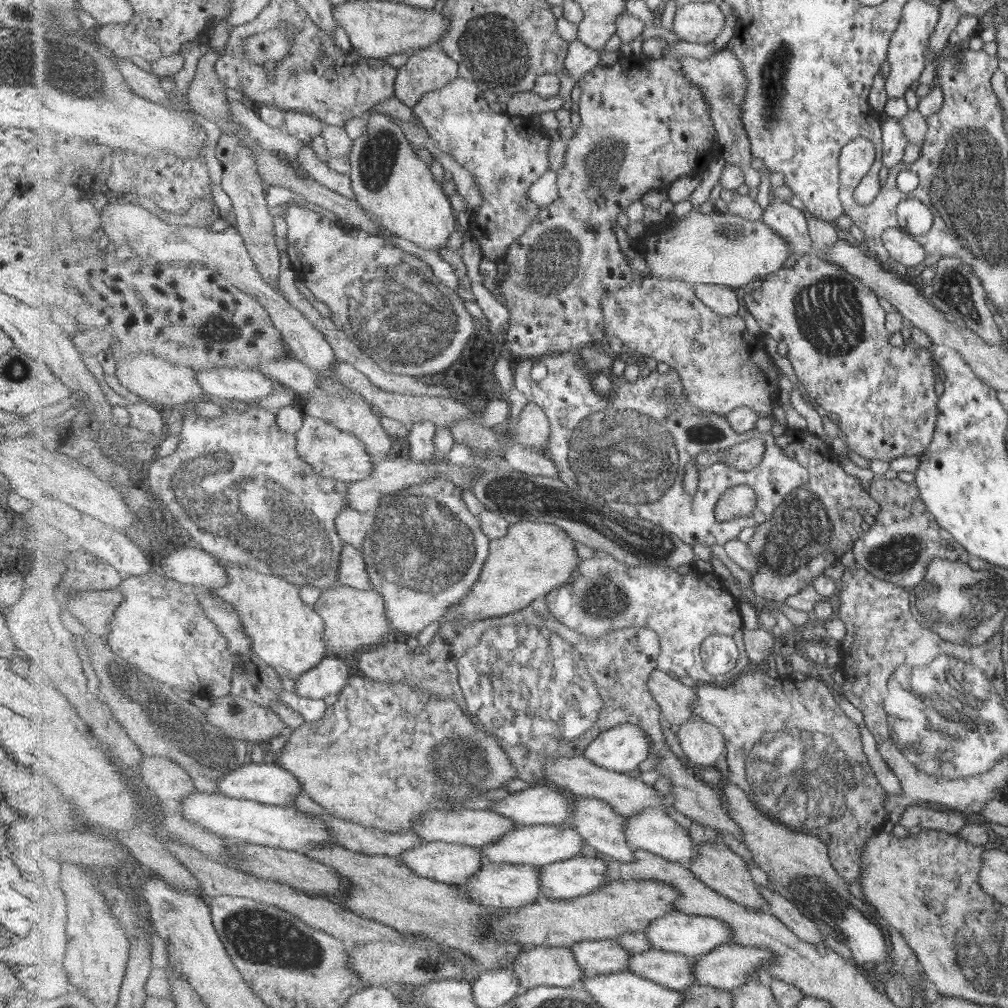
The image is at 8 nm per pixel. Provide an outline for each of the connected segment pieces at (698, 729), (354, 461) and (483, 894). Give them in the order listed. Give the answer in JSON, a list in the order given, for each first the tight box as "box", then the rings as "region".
[{"box":[676,715,727,768],"region":[[[691,715],[687,722],[680,724],[676,732],[682,754],[696,765],[707,768],[719,767],[724,763],[727,738],[719,726]]]},{"box":[296,414,376,484],"region":[[[305,414],[304,424],[297,431],[296,438],[299,456],[313,466],[317,474],[325,478],[331,477],[350,484],[369,477],[375,469],[376,459],[367,452],[367,446],[362,440],[354,434],[332,426],[322,418]]]},{"box":[461,862,543,909],"region":[[[501,862],[485,863],[475,875],[467,879],[467,884],[461,885],[465,894],[483,907],[493,909],[519,909],[530,906],[543,895],[541,890],[541,866],[531,864],[505,864]]]}]

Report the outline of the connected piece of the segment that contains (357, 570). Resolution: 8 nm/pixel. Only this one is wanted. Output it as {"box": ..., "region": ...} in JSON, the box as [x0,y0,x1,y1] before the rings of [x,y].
{"box":[339,544,371,589],"region":[[[345,544],[339,565],[340,584],[356,589],[371,588],[370,571],[367,570],[366,556],[355,545]]]}

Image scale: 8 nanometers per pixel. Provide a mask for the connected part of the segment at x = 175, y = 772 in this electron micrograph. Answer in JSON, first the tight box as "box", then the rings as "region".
{"box":[140,756,197,801],"region":[[[143,756],[140,768],[147,786],[162,800],[181,801],[197,791],[186,770],[165,756]]]}

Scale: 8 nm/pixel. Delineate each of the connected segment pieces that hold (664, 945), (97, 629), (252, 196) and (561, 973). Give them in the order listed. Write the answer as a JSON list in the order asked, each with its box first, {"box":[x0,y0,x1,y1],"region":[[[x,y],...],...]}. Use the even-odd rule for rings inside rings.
[{"box":[646,911,733,958],"region":[[[673,911],[651,922],[651,925],[647,927],[646,934],[653,949],[698,958],[711,953],[711,950],[721,945],[732,944],[733,928],[719,918]]]},{"box":[69,589,124,636],"region":[[[121,589],[85,590],[85,600],[79,602],[77,594],[69,600],[69,610],[87,626],[87,630],[96,636],[107,636],[110,632],[110,620],[121,605],[124,595]],[[101,596],[101,598],[99,598]]]},{"box":[216,134,283,290],"region":[[[221,134],[216,157],[223,167],[221,185],[233,202],[238,224],[237,229],[244,238],[244,243],[263,281],[277,290],[283,252],[279,251],[277,244],[275,244],[274,216],[271,216],[265,192],[263,192],[263,178],[257,172],[253,152],[246,148],[238,137]]]},{"box":[512,946,587,987],"region":[[[539,946],[523,948],[512,963],[521,987],[575,987],[587,977],[587,972],[575,960],[570,947]]]}]

